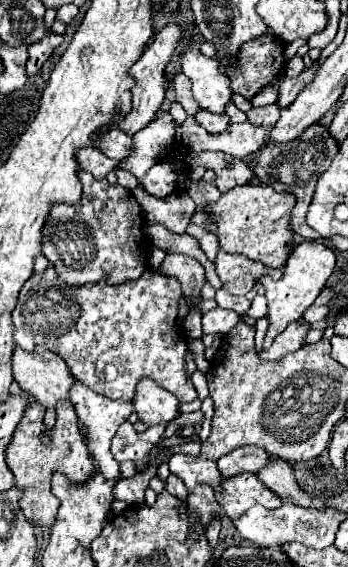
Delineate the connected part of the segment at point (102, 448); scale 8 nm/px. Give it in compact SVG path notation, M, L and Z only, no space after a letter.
M75 382L75 386L71 388L71 404L79 416L79 420L83 422L83 428L85 428L85 440L87 440L87 446L89 446L89 452L91 456L95 458L101 474L105 478L113 478L113 480L119 480L121 478L121 470L119 470L119 464L115 464L115 458L111 458L111 452L109 452L109 446L111 446L111 438L113 434L117 432L119 424L123 424L129 414L134 410L131 410L131 402L119 402L119 400L111 400L111 398L103 398L101 394L95 394L93 390L89 390L85 384L81 382Z

